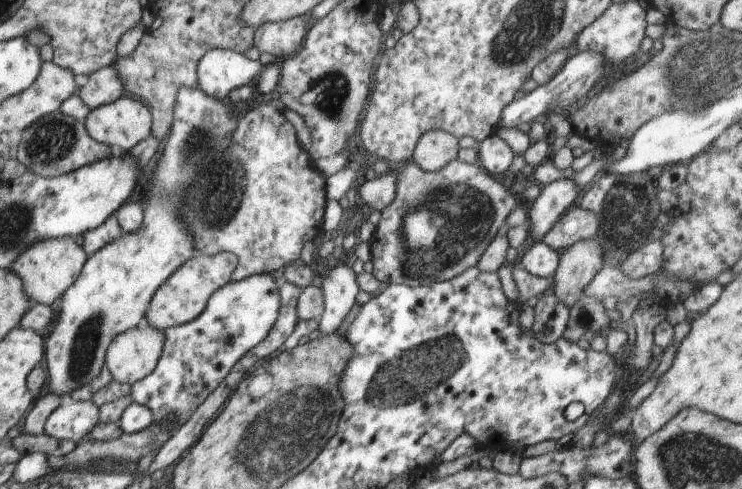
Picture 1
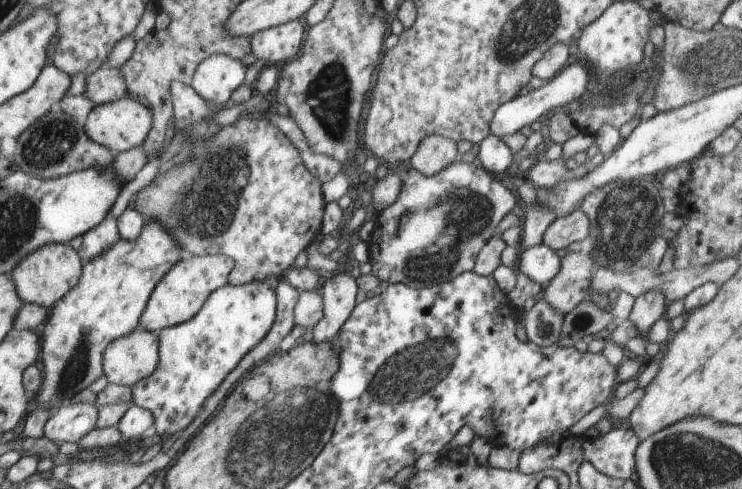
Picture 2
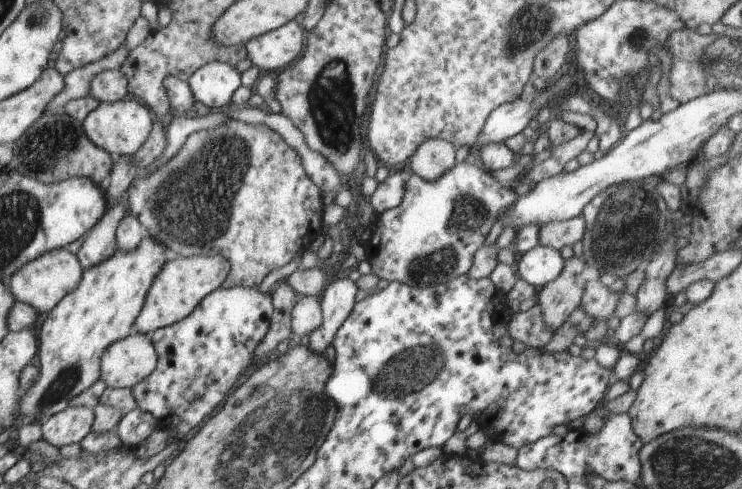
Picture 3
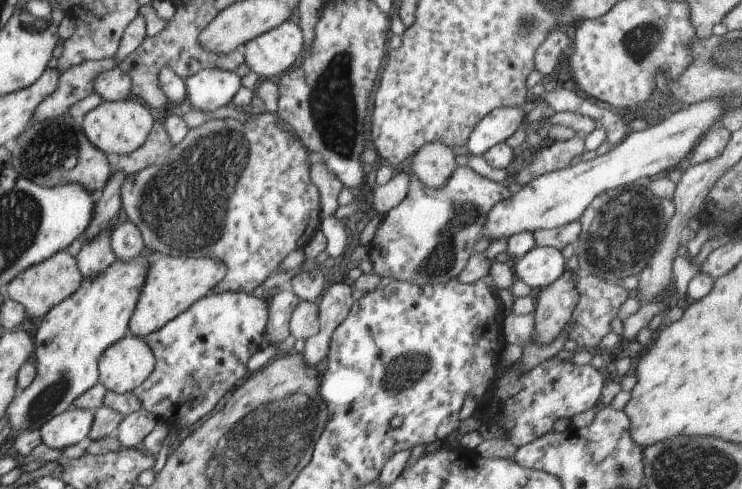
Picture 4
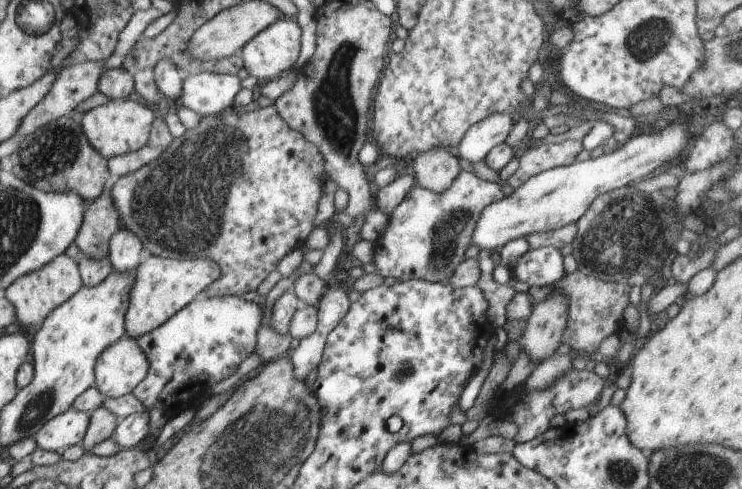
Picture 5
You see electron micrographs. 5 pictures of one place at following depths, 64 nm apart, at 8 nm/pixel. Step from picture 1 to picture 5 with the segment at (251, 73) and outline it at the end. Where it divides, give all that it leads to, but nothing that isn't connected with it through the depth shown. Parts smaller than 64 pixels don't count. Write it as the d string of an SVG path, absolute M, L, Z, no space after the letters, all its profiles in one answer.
M200 71L183 80L180 98L186 108L203 117L215 115L233 106L240 81L237 75Z

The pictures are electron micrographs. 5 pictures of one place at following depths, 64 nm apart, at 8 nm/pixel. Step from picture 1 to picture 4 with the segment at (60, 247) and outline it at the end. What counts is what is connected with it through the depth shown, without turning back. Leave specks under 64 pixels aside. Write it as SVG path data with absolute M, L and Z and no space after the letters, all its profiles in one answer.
M64 249L58 251L48 260L40 261L30 269L26 269L18 277L14 277L6 286L6 292L13 301L22 303L28 318L38 322L46 313L56 308L62 300L74 294L80 288L82 281L83 274L78 268L76 257L70 255L67 249Z

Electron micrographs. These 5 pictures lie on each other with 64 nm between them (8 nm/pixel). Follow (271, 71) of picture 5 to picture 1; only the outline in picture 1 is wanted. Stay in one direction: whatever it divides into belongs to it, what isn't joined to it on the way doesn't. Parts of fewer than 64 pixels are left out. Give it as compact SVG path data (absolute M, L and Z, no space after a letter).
M301 17L265 22L255 30L253 46L256 46L260 53L273 54L280 63L302 46L306 33L306 24Z

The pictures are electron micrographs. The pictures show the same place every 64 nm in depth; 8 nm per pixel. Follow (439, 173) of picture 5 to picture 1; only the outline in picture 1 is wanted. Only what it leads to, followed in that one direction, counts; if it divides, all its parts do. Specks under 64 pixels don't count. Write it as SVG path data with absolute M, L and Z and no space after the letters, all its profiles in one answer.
M434 129L425 132L417 142L410 159L425 171L440 170L445 164L458 156L459 139L445 130Z

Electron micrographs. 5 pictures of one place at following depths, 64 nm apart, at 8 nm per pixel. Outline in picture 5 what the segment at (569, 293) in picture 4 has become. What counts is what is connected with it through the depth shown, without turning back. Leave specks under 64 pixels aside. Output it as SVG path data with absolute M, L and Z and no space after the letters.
M560 289L552 293L549 297L546 297L543 301L534 303L533 311L526 320L526 326L520 344L527 350L531 359L538 361L539 364L556 351L562 343L561 336L567 325L568 306L569 298L563 295Z

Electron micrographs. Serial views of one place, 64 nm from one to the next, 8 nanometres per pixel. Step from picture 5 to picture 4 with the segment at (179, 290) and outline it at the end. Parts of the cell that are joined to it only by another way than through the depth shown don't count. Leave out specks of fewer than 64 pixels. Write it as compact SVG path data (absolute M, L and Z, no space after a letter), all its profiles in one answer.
M157 255L147 271L147 279L134 314L130 319L129 334L144 338L160 330L167 322L188 310L197 300L213 292L215 286L226 276L227 266L216 257L187 257Z

